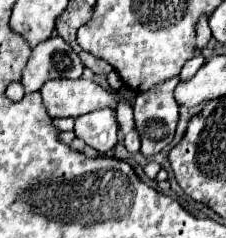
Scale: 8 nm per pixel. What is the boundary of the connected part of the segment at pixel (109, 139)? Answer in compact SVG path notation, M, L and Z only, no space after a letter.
M97 109L75 119L75 135L97 151L109 151L117 143L117 119L113 109Z

